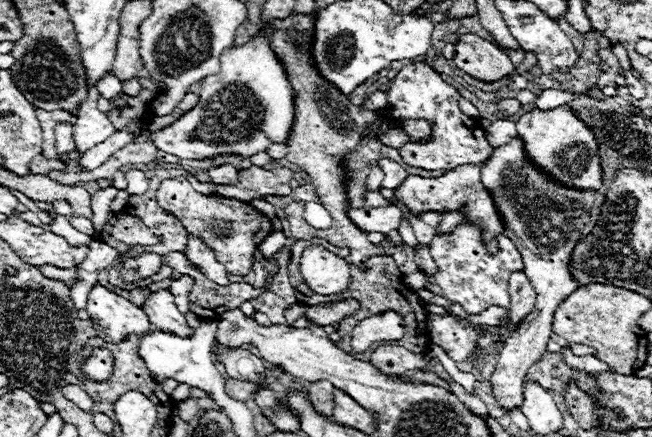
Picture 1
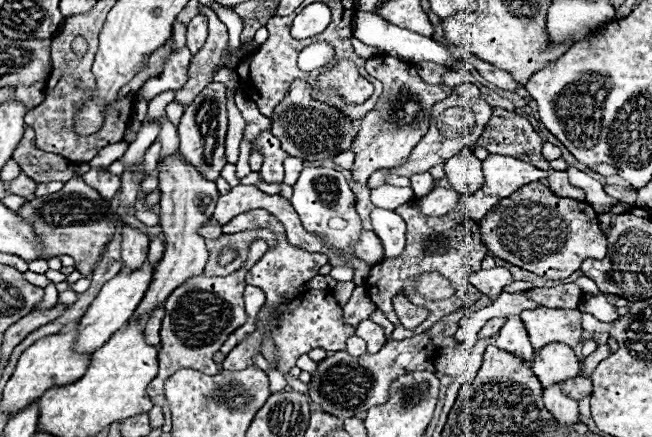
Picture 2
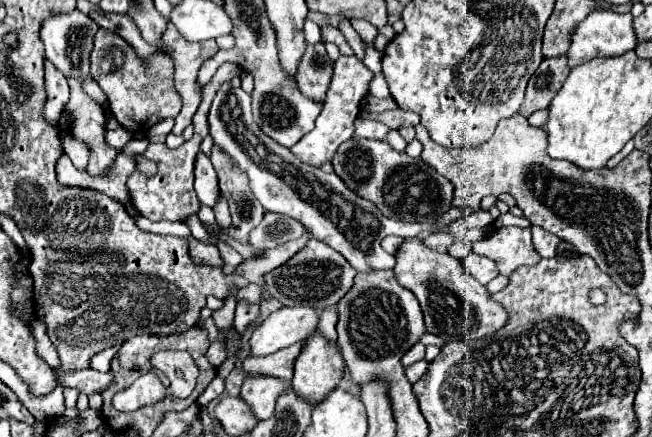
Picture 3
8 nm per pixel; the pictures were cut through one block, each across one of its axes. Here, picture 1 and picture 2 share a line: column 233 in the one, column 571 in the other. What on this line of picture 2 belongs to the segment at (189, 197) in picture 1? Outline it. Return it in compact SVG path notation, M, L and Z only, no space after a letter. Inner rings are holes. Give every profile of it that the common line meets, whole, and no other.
M530 182L500 200L480 220L480 236L492 256L548 280L570 276L586 258L604 258L608 246L600 230L598 214L588 202L560 198L540 182Z

